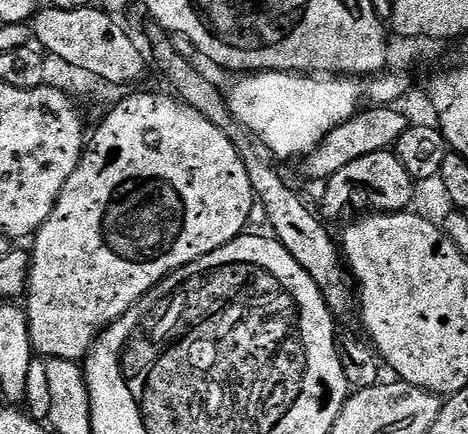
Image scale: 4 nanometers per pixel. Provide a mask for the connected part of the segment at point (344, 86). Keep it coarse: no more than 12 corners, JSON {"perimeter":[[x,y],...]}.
{"perimeter":[[257,72],[228,108],[277,161],[355,116],[346,76]]}

